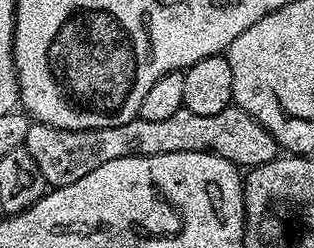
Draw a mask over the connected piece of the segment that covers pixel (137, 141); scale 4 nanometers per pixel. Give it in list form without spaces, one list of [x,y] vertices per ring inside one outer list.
[[[233,105],[225,107],[220,113],[212,113],[212,117],[200,117],[200,113],[183,109],[172,113],[172,117],[164,121],[136,118],[124,125],[87,131],[56,129],[47,123],[34,121],[30,124],[24,146],[28,153],[32,153],[32,161],[36,161],[44,181],[51,188],[73,185],[80,181],[80,177],[88,177],[88,173],[100,169],[100,165],[108,165],[108,161],[129,155],[207,151],[226,159],[239,169],[259,167],[280,155],[280,148],[272,133],[268,133],[260,121]]]

